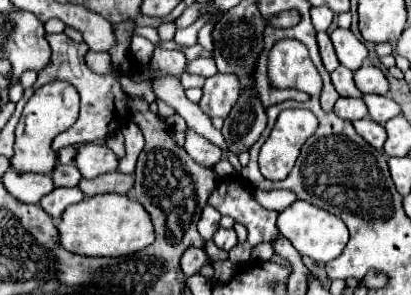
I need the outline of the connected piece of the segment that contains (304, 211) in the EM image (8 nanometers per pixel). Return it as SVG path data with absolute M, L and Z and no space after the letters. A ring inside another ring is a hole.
M299 199L293 205L289 205L285 211L279 213L277 227L279 227L279 233L293 243L293 247L299 251L299 255L311 257L313 261L321 261L321 263L335 259L349 241L349 231L339 217L335 217L333 213L319 209L307 201L299 201Z

